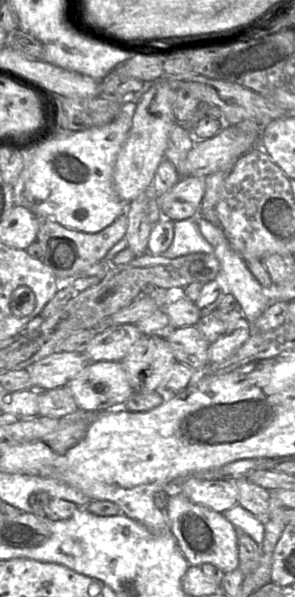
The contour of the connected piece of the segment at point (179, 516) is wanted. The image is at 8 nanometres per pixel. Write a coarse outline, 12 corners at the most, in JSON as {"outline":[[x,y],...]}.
{"outline":[[172,492],[164,511],[190,566],[239,568],[223,513]]}

